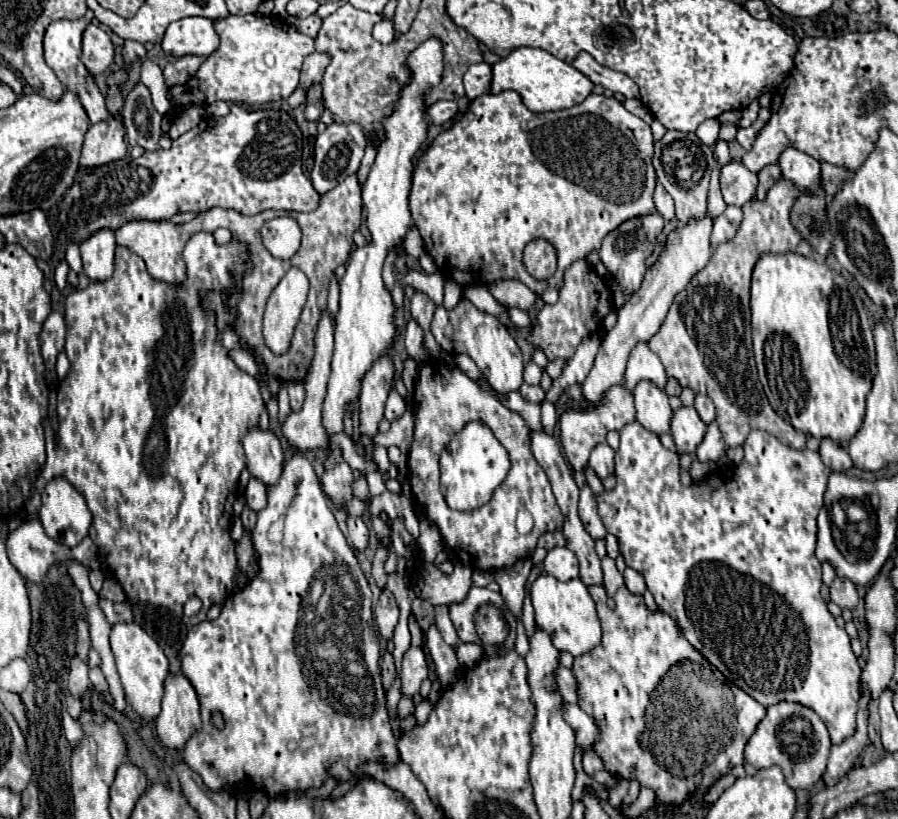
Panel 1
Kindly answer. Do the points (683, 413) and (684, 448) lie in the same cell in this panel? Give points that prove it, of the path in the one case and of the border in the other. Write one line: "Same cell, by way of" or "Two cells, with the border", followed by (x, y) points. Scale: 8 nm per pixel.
Same cell, by way of (679, 431)

